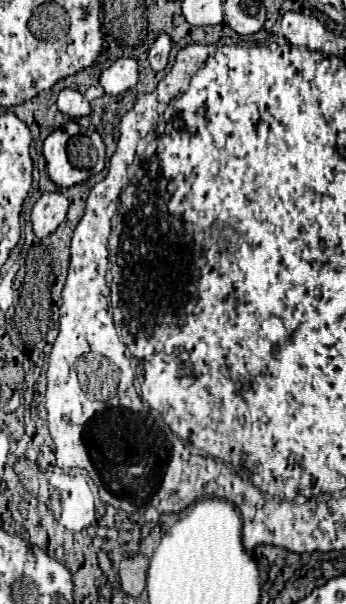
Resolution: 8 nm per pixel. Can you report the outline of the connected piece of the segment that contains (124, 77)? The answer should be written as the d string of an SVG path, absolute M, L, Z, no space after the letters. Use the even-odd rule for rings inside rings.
M118 59L108 69L102 71L98 83L108 95L120 95L138 83L136 59Z

